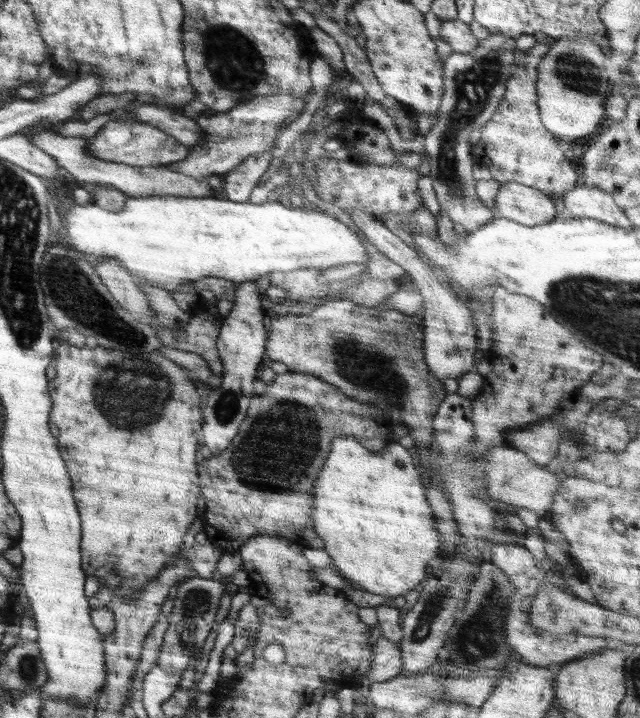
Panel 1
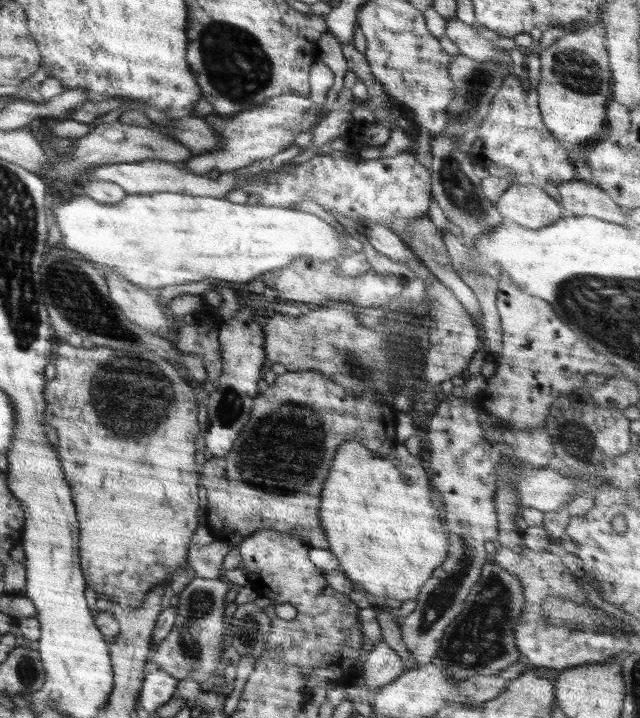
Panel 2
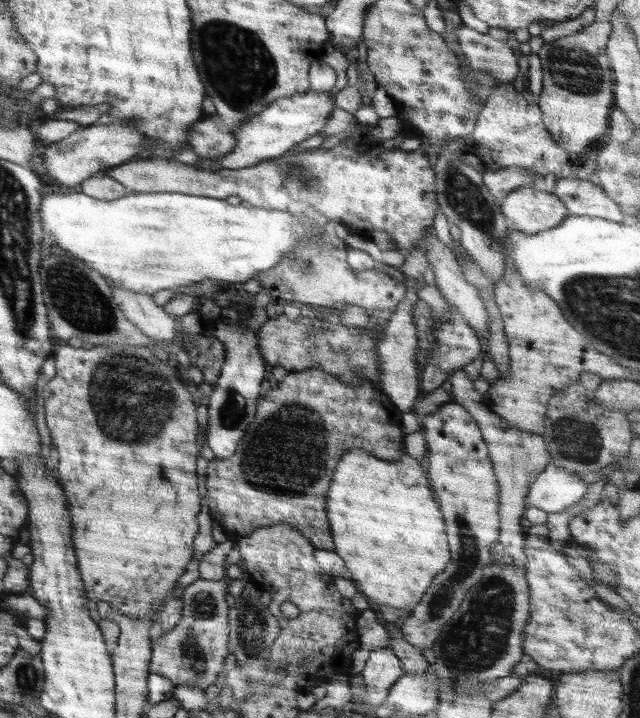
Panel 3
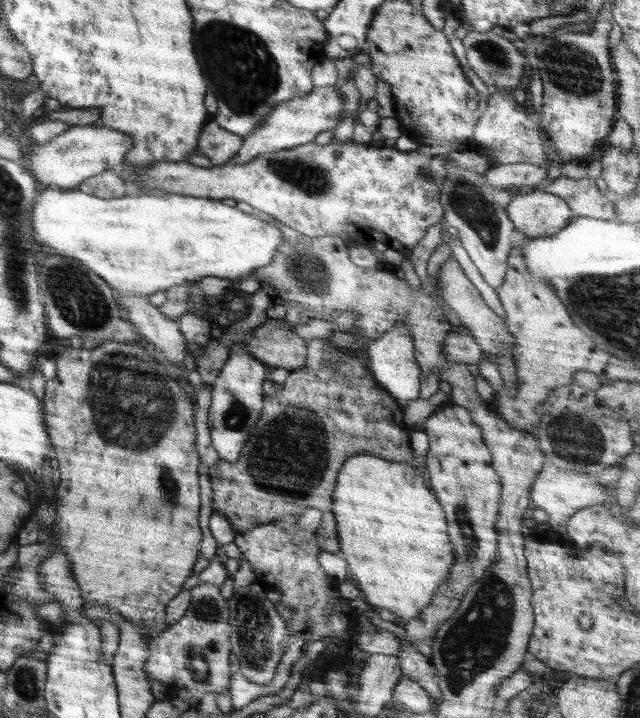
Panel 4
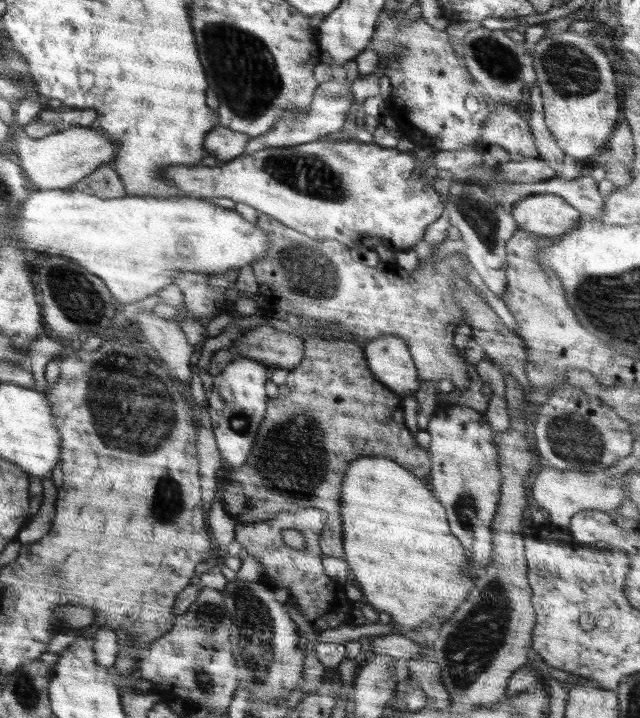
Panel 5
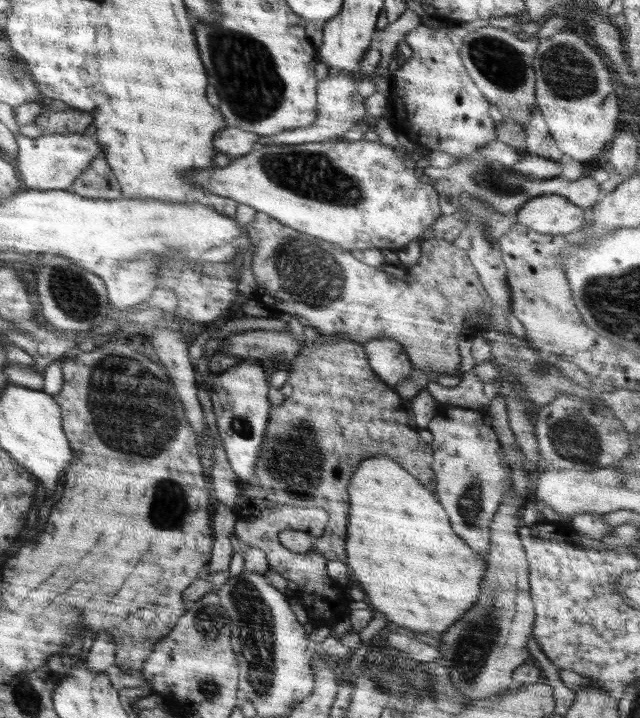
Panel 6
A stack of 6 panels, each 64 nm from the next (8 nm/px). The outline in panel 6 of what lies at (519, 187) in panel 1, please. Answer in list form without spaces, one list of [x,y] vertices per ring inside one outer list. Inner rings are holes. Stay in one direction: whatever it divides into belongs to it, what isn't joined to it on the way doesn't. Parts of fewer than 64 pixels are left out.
[[[542,195],[530,199],[515,215],[518,223],[544,234],[570,234],[586,224],[584,210],[560,195]]]

